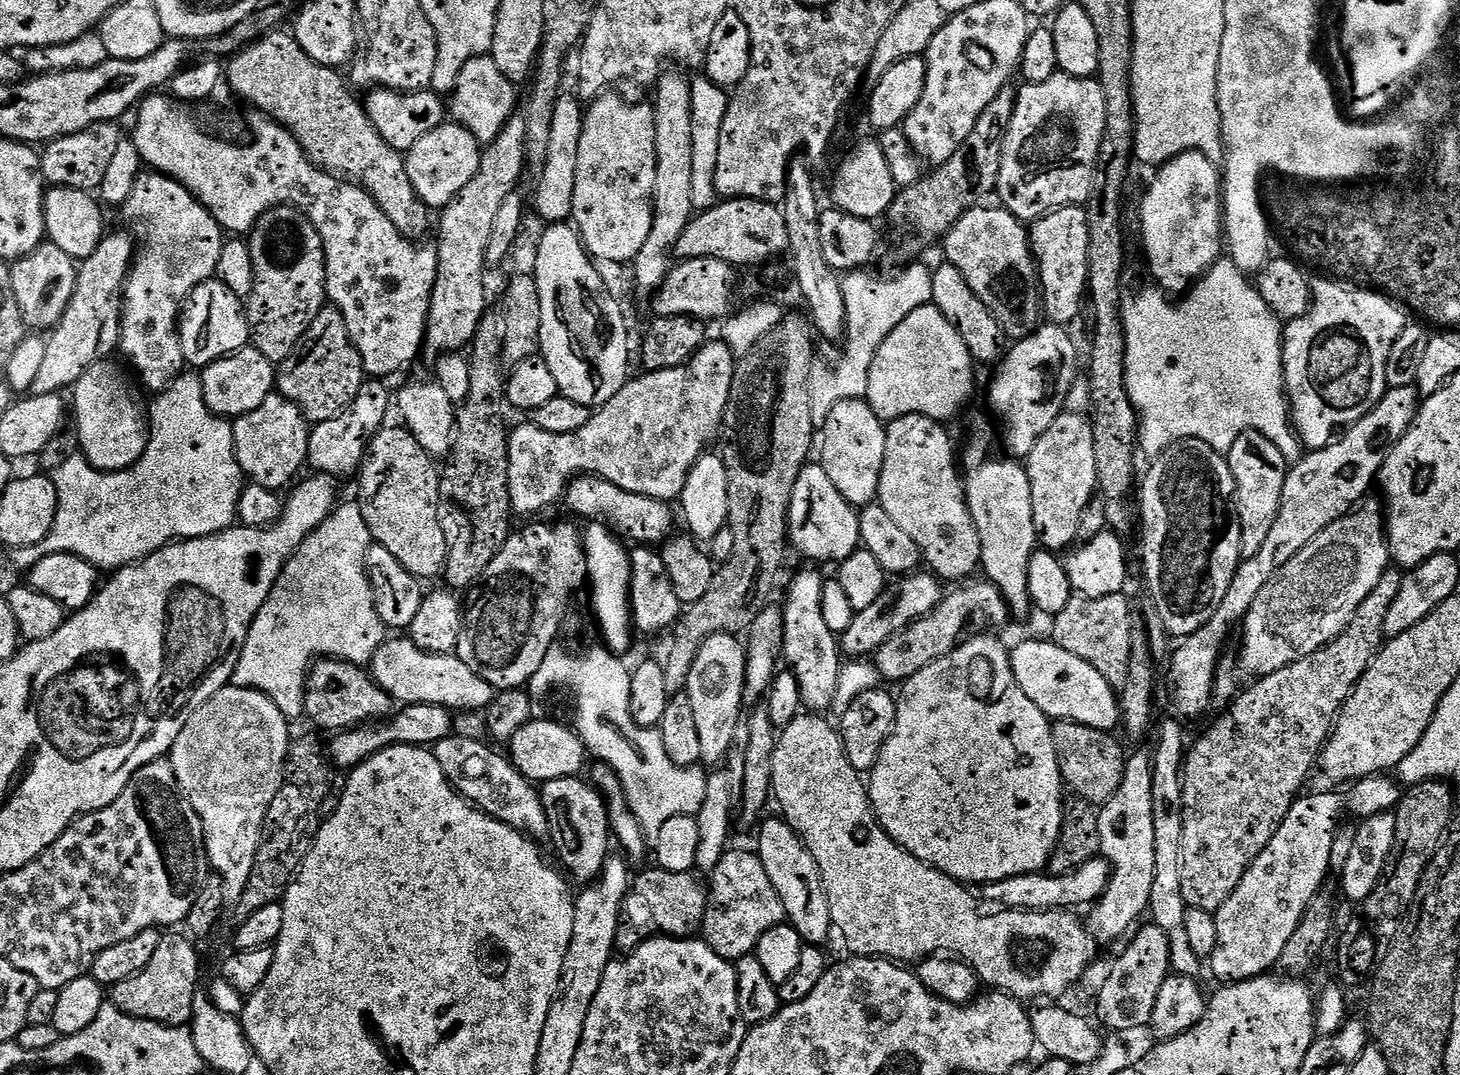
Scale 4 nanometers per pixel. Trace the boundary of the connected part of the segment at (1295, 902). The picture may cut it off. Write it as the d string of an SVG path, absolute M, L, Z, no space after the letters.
M1320 792L1317 796L1301 795L1293 804L1290 814L1278 826L1274 838L1258 854L1258 858L1246 870L1242 882L1226 898L1226 902L1214 913L1218 926L1218 946L1214 946L1214 954L1210 957L1212 972L1221 981L1221 985L1241 984L1244 980L1253 980L1256 976L1271 973L1276 968L1278 958L1282 958L1282 950L1286 950L1286 942L1298 930L1298 922L1310 906L1310 902L1325 887L1324 879L1330 876L1332 863L1330 850L1334 846L1336 830L1342 823L1344 800L1336 792Z

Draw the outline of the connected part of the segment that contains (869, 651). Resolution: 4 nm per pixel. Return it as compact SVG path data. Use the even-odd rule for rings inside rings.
M920 570L909 575L907 579L900 578L897 584L889 583L884 592L867 608L856 613L856 617L846 626L844 632L839 633L838 643L841 653L848 658L871 657L894 634L901 632L907 624L913 624L919 616L933 612L940 604L942 591L941 581L931 571Z

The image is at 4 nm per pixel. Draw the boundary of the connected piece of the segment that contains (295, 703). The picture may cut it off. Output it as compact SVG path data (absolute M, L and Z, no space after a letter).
M359 503L343 504L333 508L331 514L300 545L296 555L285 564L268 599L258 610L248 637L244 644L239 645L240 656L235 657L236 669L230 677L235 687L253 688L269 696L290 722L304 716L304 680L313 661L335 658L364 666L386 639L386 629L382 618L378 618L364 566L373 538L362 518Z

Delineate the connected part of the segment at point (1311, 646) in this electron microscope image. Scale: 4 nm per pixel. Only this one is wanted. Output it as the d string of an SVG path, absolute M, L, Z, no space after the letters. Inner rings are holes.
M1357 507L1338 522L1326 526L1326 530L1319 532L1312 541L1286 566L1282 566L1262 586L1258 598L1254 598L1254 606L1244 615L1244 645L1240 648L1240 664L1252 675L1252 678L1269 676L1295 660L1309 656L1335 640L1344 632L1344 627L1350 623L1353 614L1362 606L1362 602L1378 586L1378 578L1390 567L1388 542L1386 539L1386 520L1381 509Z

